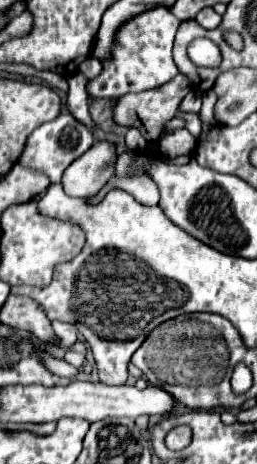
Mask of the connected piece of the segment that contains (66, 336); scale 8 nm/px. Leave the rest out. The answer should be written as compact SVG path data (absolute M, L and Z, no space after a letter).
M54 320L54 322L52 322L52 328L54 328L54 334L56 334L56 338L58 338L56 346L58 346L58 348L62 348L62 350L70 350L70 346L76 342L78 330L76 330L72 324L58 322L58 320Z

